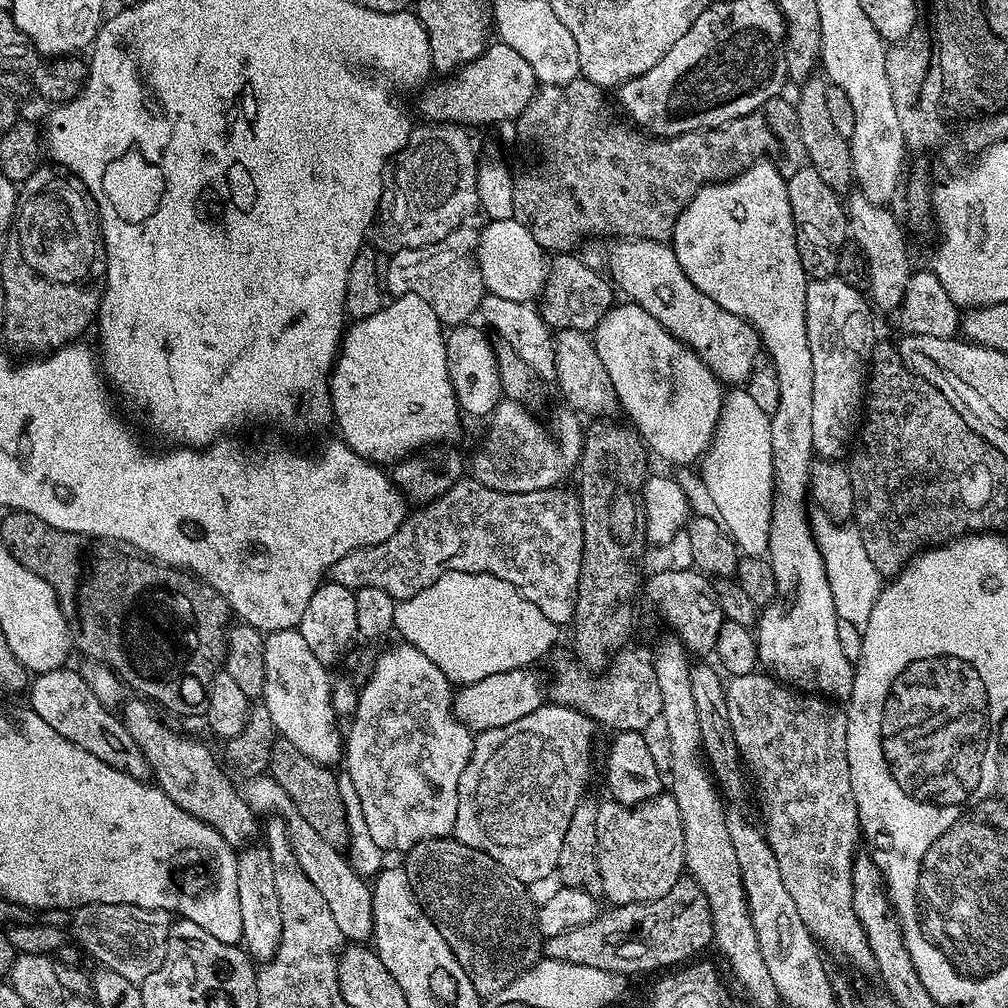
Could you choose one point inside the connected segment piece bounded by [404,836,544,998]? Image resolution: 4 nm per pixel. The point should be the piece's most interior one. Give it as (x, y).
(485, 915)

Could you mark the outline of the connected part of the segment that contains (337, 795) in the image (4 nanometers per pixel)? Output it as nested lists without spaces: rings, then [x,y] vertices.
[[[278,738],[275,739],[271,749],[267,771],[286,791],[292,805],[302,818],[318,831],[318,834],[325,838],[326,842],[337,846],[347,843],[348,815],[345,814],[341,791],[338,790],[337,775],[329,767],[306,758],[289,740]]]

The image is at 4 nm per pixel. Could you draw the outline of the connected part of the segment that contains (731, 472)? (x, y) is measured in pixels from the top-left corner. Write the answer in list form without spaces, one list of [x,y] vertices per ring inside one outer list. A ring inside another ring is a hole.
[[[732,390],[725,395],[724,405],[712,435],[712,444],[698,464],[698,473],[710,490],[718,511],[722,514],[722,527],[744,556],[763,557],[768,550],[770,518],[772,517],[772,422],[766,411],[750,398],[745,390]]]

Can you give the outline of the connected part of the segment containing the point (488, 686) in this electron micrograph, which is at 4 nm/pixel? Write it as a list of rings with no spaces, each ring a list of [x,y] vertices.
[[[531,667],[514,668],[490,674],[490,678],[482,678],[473,684],[465,684],[452,697],[452,712],[467,726],[468,731],[479,734],[486,730],[494,730],[498,726],[510,726],[510,722],[518,722],[518,718],[526,718],[526,714],[534,714],[540,705],[545,703],[546,688],[540,685],[540,676]]]

